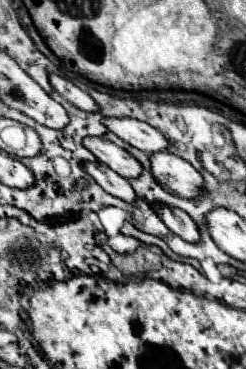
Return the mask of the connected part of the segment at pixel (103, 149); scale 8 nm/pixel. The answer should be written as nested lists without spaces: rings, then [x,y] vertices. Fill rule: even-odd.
[[[85,137],[81,141],[81,145],[85,149],[89,149],[97,161],[101,161],[103,165],[107,165],[109,169],[113,169],[115,173],[119,173],[125,179],[137,177],[141,173],[141,165],[137,159],[133,159],[125,149],[117,147],[115,143],[101,139],[101,137]]]

